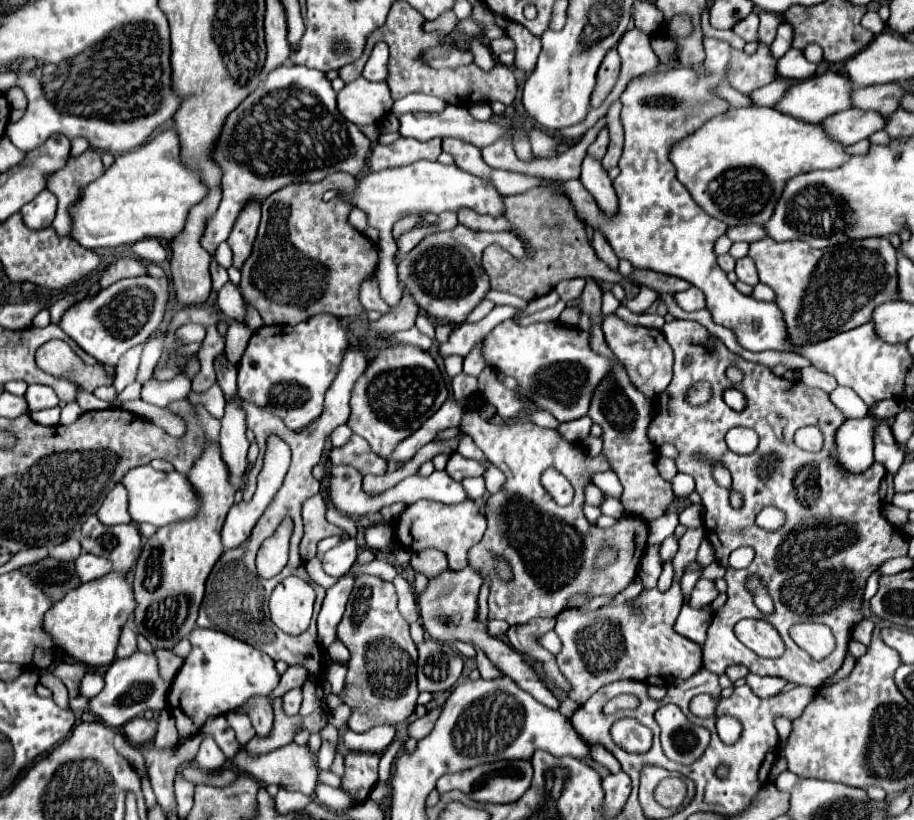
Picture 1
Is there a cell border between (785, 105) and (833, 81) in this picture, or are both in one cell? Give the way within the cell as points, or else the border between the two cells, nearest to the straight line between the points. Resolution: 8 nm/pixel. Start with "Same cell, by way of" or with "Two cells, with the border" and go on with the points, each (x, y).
Same cell, by way of (812, 93)

